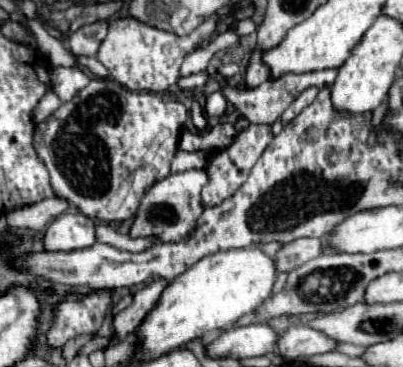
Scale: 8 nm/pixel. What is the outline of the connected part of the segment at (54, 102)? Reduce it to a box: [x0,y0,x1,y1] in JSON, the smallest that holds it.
[33,90,61,124]

